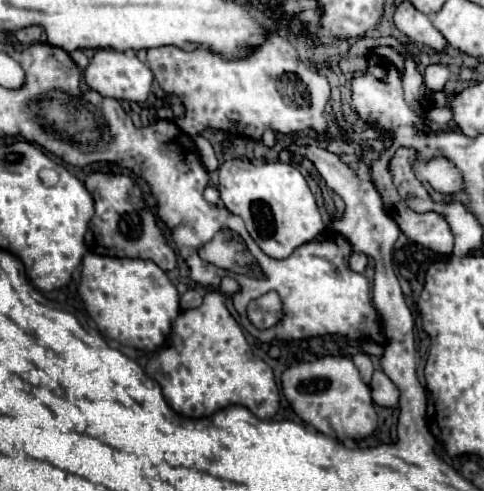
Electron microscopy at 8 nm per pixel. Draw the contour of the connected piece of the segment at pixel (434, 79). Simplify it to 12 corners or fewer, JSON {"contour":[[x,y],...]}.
{"contour":[[429,65],[425,85],[443,91],[449,79],[445,65]]}

